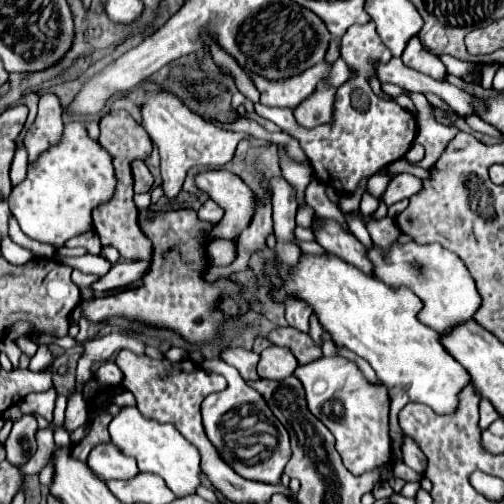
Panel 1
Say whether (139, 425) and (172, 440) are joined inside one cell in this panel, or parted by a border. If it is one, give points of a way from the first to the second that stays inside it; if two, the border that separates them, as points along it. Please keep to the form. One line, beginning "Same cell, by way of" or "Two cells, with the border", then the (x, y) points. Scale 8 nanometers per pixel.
Same cell, by way of (170, 441)

